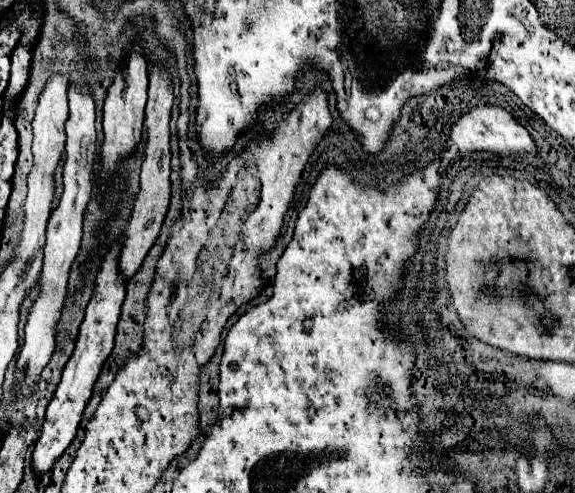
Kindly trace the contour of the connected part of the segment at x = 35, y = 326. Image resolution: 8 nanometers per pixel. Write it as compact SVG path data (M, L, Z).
M77 81L69 87L69 119L65 123L67 131L67 163L65 163L65 173L63 173L63 195L59 201L59 207L51 213L49 223L47 223L47 241L45 241L45 259L43 259L43 273L39 279L39 297L31 305L29 319L25 325L25 337L23 337L23 347L17 359L17 369L19 369L19 379L25 379L25 387L31 385L33 381L39 379L43 367L53 355L55 349L55 325L61 319L61 309L67 297L67 279L69 279L69 269L71 263L79 251L81 243L81 227L83 227L83 213L85 207L91 199L91 165L93 165L93 155L97 147L97 137L95 137L95 99L91 89L83 83Z

